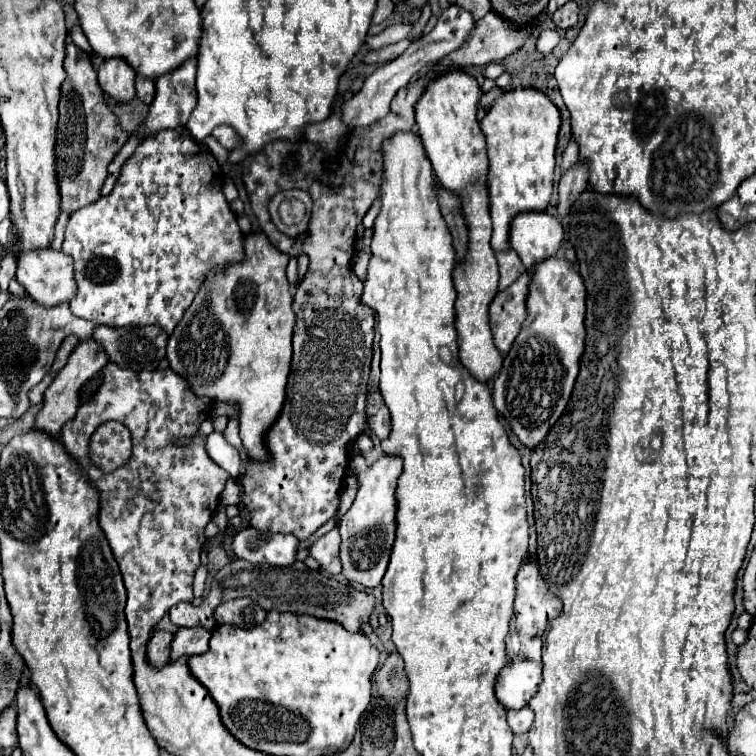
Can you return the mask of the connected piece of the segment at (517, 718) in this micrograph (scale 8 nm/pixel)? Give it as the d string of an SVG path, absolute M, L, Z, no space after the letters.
M524 707L520 711L508 711L508 725L516 735L528 733L528 729L532 727L532 721L534 721L534 713L530 707Z

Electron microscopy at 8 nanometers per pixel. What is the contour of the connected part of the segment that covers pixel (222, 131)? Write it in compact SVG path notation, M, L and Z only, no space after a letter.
M216 127L216 129L212 131L212 135L214 135L214 139L216 139L222 147L226 147L228 151L238 143L238 137L236 137L236 133L234 133L232 127Z

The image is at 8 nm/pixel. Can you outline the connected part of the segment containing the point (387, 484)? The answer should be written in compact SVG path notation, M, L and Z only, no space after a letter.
M384 455L374 465L370 465L364 473L358 473L360 487L358 487L356 499L340 521L342 575L348 581L356 581L366 587L376 587L380 585L386 573L390 549L394 543L394 529L396 529L394 491L396 491L396 481L400 473L402 473L402 461L388 455Z

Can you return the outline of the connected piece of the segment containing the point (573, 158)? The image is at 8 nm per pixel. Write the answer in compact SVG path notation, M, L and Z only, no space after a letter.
M570 139L568 147L564 149L564 155L562 155L562 171L572 167L576 161L578 161L578 143L576 143L576 139Z

